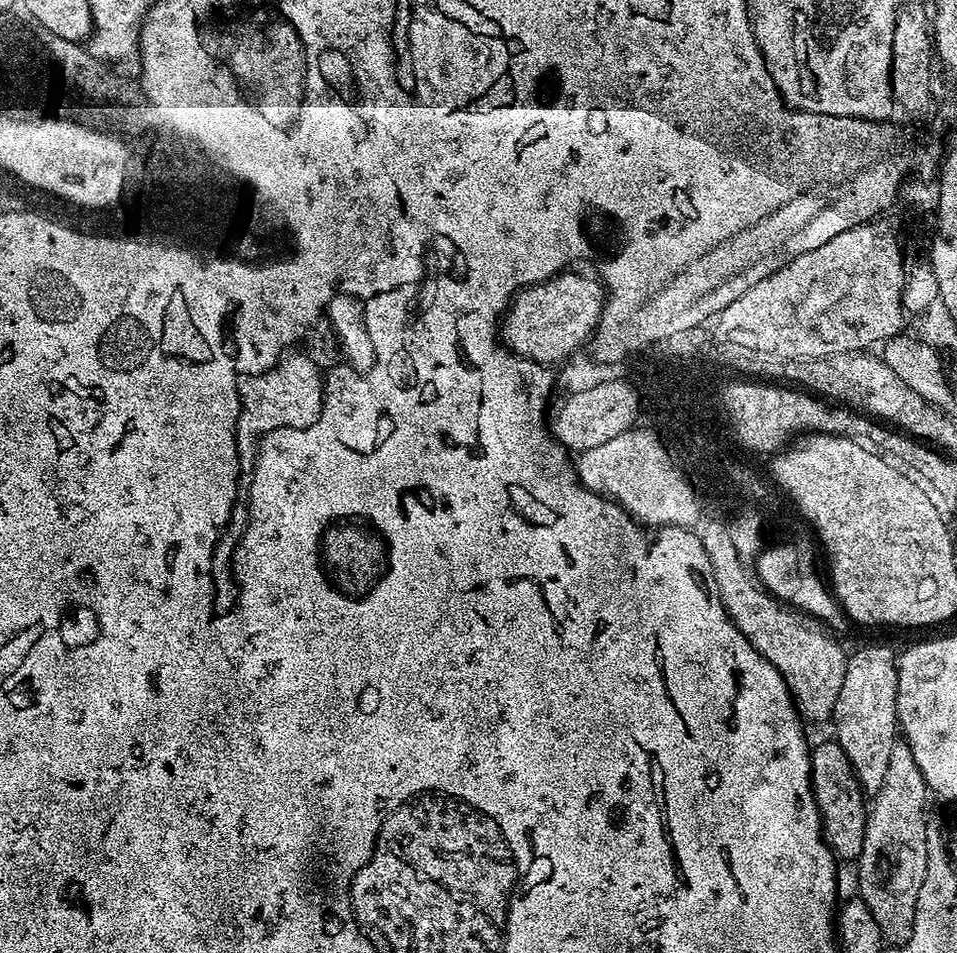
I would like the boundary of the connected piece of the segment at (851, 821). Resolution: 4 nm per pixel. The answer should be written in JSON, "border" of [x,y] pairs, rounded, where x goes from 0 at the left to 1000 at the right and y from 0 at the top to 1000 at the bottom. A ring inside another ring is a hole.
{"border":[[[871,774],[861,776],[857,782],[847,786],[848,794],[848,829],[853,833],[853,844],[857,847],[857,859],[861,875],[865,884],[865,889],[874,895],[879,903],[893,903],[901,892],[901,884],[903,882],[903,872],[907,866],[908,845],[904,842],[905,832],[900,827],[894,811],[890,808],[888,795],[884,793],[877,779]]]}

